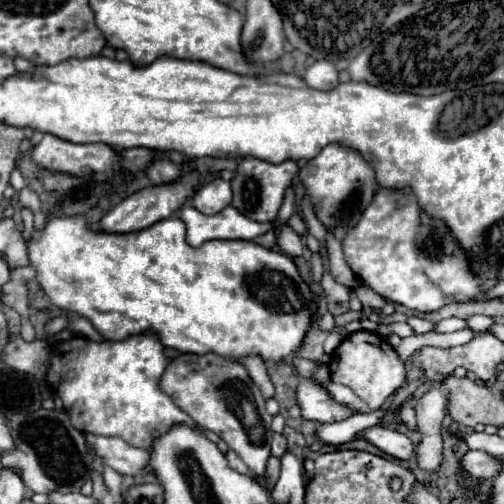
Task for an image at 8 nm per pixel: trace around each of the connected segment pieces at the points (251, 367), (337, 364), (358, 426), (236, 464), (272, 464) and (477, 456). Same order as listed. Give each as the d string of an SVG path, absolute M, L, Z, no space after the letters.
M247 355L247 357L243 357L239 363L243 363L243 367L247 367L247 373L251 375L253 383L261 389L263 397L269 399L269 397L273 395L273 383L271 383L271 379L269 379L269 375L267 375L267 365L265 365L265 361L259 359L257 355Z
M357 331L345 337L345 341L331 355L331 377L337 383L351 387L371 409L379 409L385 399L405 383L405 363L399 359L395 349L379 335L369 331Z
M379 411L375 415L361 415L361 413L355 413L351 419L343 421L343 423L331 423L331 425L323 425L319 427L319 431L315 433L323 443L327 445L343 445L347 441L351 441L357 431L363 431L367 427L373 427L379 423L379 419L385 415L385 411Z
M227 451L225 457L227 457L227 463L229 463L231 469L235 469L235 471L239 471L239 473L243 473L243 475L249 473L249 467L239 459L239 455L235 455L235 451Z
M271 457L271 459L267 461L267 471L265 471L267 487L269 487L269 489L273 489L273 487L275 487L275 483L277 483L277 479L279 479L279 459Z
M471 449L467 451L461 461L459 461L459 467L463 467L463 471L467 471L469 477L475 477L475 479L495 479L495 475L501 473L501 465L503 461L489 455L487 451L477 451L477 449Z

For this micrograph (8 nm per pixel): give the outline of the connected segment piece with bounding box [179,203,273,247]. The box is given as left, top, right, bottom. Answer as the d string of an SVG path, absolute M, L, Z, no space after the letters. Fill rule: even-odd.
M189 203L181 207L179 219L187 227L187 243L193 247L213 239L247 239L253 241L273 229L273 223L255 223L245 215L239 215L235 207L225 207L219 215L203 215Z

